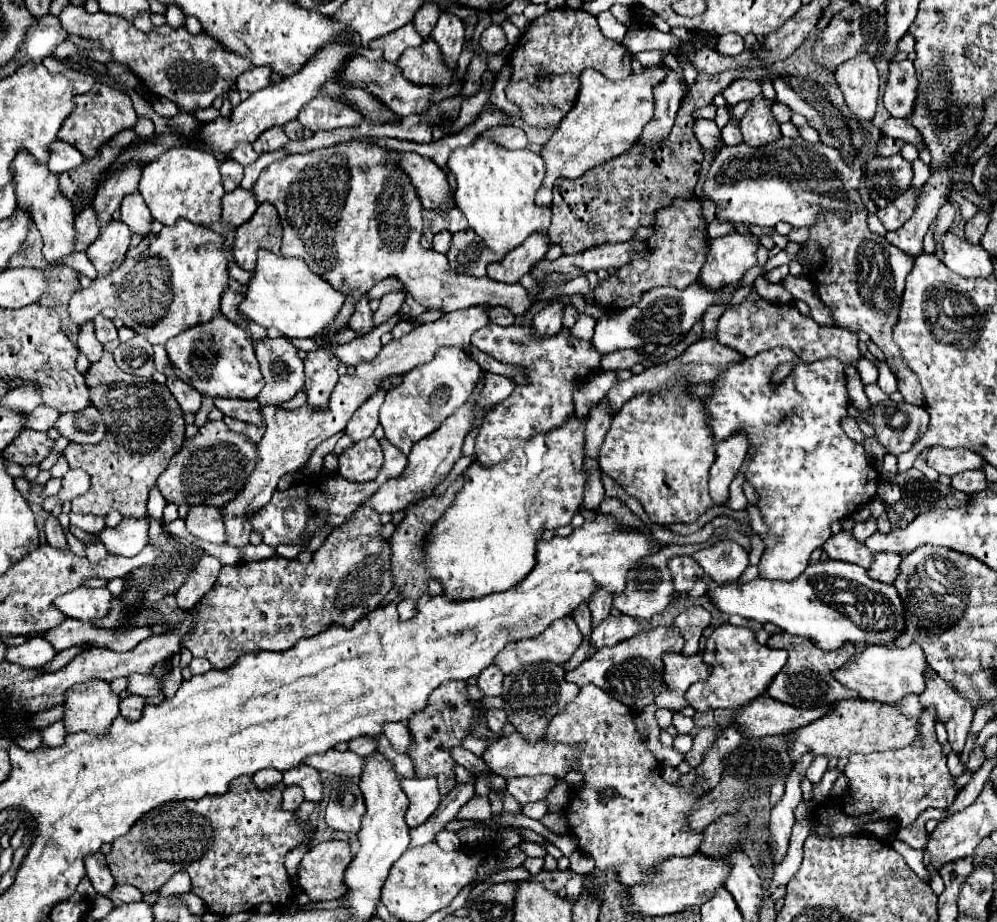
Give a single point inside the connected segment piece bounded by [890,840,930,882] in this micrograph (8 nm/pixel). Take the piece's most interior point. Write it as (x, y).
(913, 858)

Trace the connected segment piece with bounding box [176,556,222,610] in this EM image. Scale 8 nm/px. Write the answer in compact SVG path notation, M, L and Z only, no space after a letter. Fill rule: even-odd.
M202 556L198 560L196 570L190 572L190 576L186 578L186 584L182 584L182 588L176 592L178 608L188 610L194 604L198 604L198 600L202 600L202 596L206 596L206 592L210 592L210 588L214 586L220 568L222 564L218 558Z

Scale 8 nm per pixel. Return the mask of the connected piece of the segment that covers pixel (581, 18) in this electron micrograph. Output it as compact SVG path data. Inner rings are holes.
M570 8L548 10L546 14L542 14L540 18L536 18L528 26L528 30L520 36L514 52L508 58L508 64L512 68L512 76L510 76L508 86L506 86L506 98L522 108L522 118L530 126L554 128L554 126L560 124L560 120L568 114L568 110L574 104L578 88L580 88L578 76L584 68L596 68L606 78L624 80L626 76L632 74L630 62L632 62L632 56L622 44L606 40L602 36L602 32L598 28L598 22L596 22L596 16L592 16L584 10L570 10Z

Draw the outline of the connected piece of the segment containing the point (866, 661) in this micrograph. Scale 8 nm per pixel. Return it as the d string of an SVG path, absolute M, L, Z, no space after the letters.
M918 644L908 648L888 648L888 646L866 646L858 650L846 666L834 670L834 678L860 694L864 700L876 700L882 704L896 704L904 694L920 694L924 688L924 670L926 658Z

